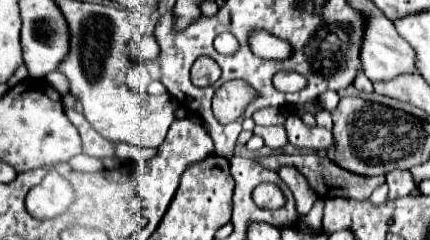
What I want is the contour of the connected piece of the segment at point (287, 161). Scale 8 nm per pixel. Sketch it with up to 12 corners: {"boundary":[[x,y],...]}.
{"boundary":[[320,154],[256,158],[296,168],[320,198],[368,200],[384,176],[360,176]]}

